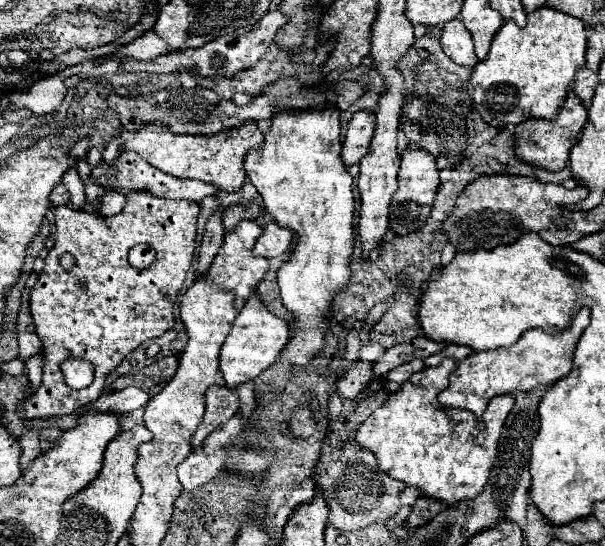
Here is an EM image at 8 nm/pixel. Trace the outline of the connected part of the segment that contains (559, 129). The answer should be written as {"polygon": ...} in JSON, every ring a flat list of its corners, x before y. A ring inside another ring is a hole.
{"polygon":[[570,89,564,101,564,107,560,109,560,115,556,121,546,121,546,119,528,119,522,125,516,127,516,155,532,165,544,167,548,171,562,171,568,163,568,155,574,145,578,143,582,129,586,125,588,111,584,103,578,99,578,95]]}

